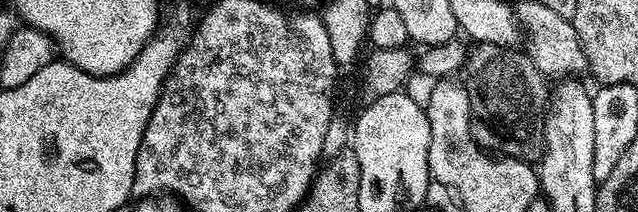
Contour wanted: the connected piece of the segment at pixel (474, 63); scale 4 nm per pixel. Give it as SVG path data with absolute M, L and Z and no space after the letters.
M482 43L471 52L466 64L466 75L472 78L468 103L473 116L480 118L481 115L488 123L501 123L504 126L477 126L474 138L489 152L536 161L544 154L544 121L550 102L550 83L538 69L531 54L524 52L523 55L516 50L499 47L497 43Z

